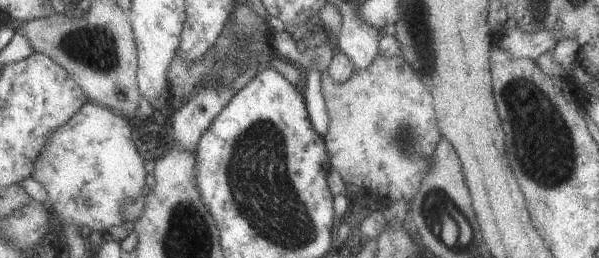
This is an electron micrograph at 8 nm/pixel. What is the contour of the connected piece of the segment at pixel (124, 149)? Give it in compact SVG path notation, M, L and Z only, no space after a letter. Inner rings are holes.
M87 102L85 107L74 116L70 122L54 130L50 136L48 146L42 150L36 168L32 172L32 179L44 186L46 191L46 204L51 206L62 224L76 225L77 227L87 226L90 231L98 231L105 234L112 226L120 226L126 222L122 210L124 203L133 202L142 196L146 186L146 160L138 152L134 144L134 130L132 130L133 119L116 114L113 109L100 104Z

